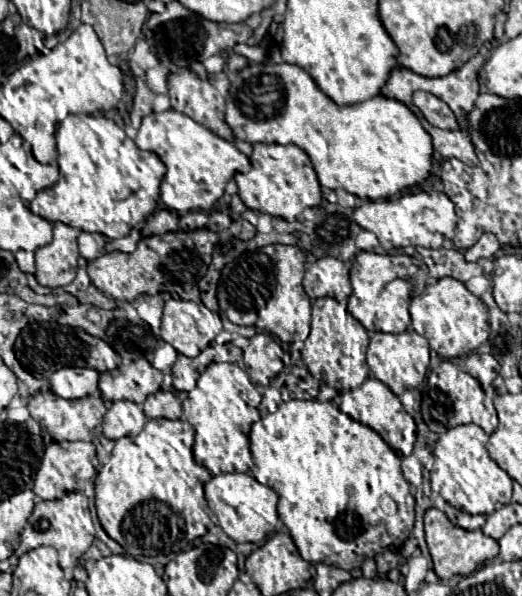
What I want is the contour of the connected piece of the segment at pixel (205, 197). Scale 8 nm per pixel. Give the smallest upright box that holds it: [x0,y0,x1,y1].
[135,110,251,214]

